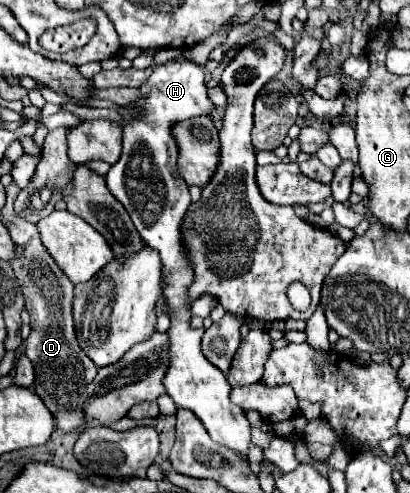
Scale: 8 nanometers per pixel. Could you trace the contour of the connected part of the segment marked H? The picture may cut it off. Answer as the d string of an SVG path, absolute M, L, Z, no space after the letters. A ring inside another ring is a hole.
M188 60L168 62L154 68L152 76L140 86L142 98L134 104L120 106L118 112L124 120L122 126L122 156L108 170L106 186L128 210L136 230L144 242L160 254L162 260L162 294L168 306L168 354L170 364L162 378L168 396L186 410L192 410L206 426L212 440L228 446L240 454L248 452L250 422L244 410L230 402L230 384L226 376L206 360L200 350L204 328L194 330L190 326L190 298L188 288L194 282L190 258L182 242L180 224L188 206L192 204L188 184L178 170L178 146L172 136L172 128L194 116L210 116L216 106L210 102L204 86L204 68ZM132 108L138 114L132 114Z

